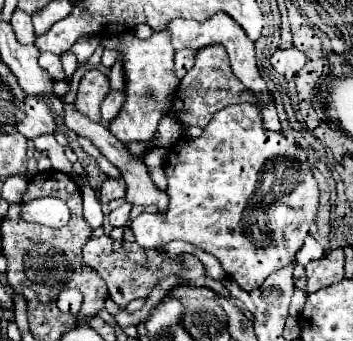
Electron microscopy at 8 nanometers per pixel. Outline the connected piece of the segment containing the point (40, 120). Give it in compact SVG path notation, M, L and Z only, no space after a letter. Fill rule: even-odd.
M27 97L25 99L25 119L17 125L17 129L29 141L41 135L55 133L57 125L55 125L55 115L49 103L43 97Z

